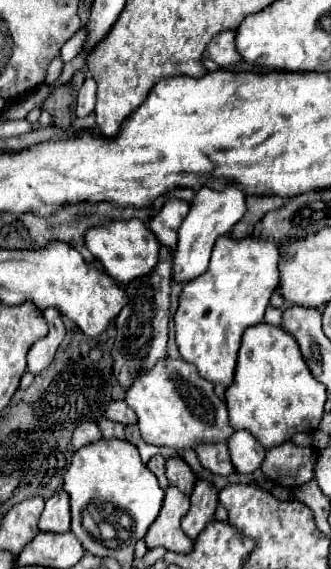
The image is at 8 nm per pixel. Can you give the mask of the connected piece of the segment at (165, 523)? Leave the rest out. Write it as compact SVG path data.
M168 487L160 517L144 537L148 549L164 547L174 553L190 553L194 541L188 539L180 527L180 519L188 513L188 509L190 509L190 499L184 493L180 493L176 487Z

